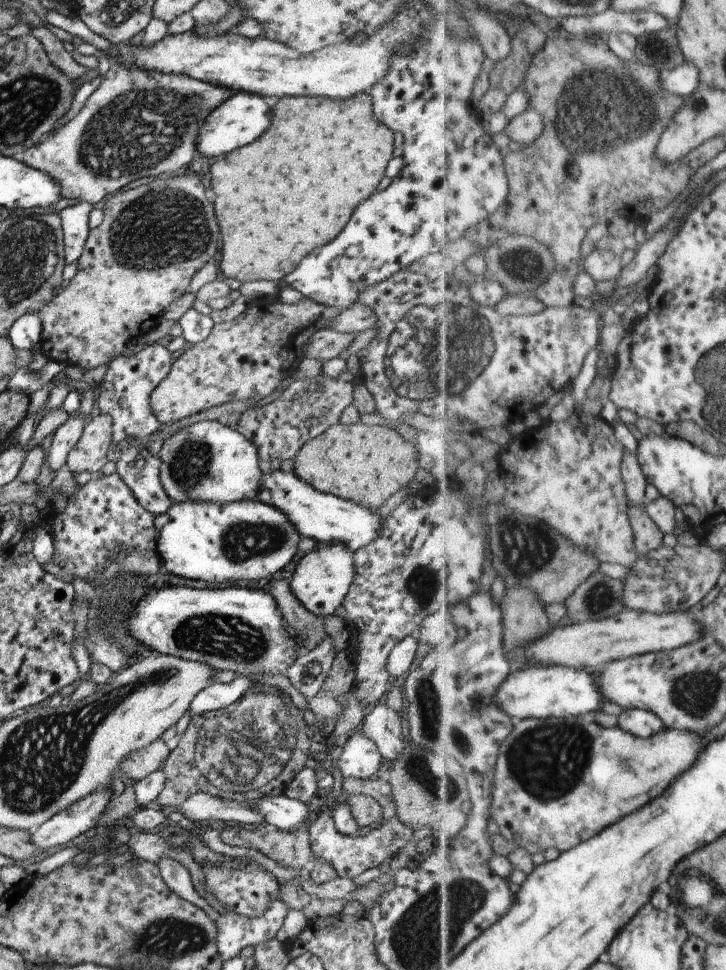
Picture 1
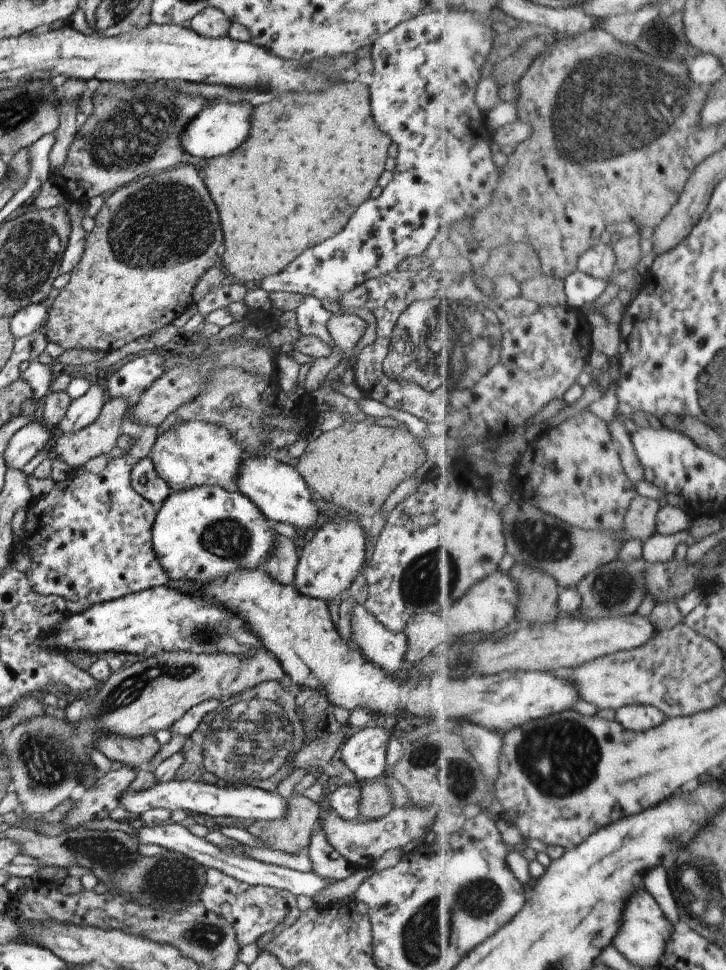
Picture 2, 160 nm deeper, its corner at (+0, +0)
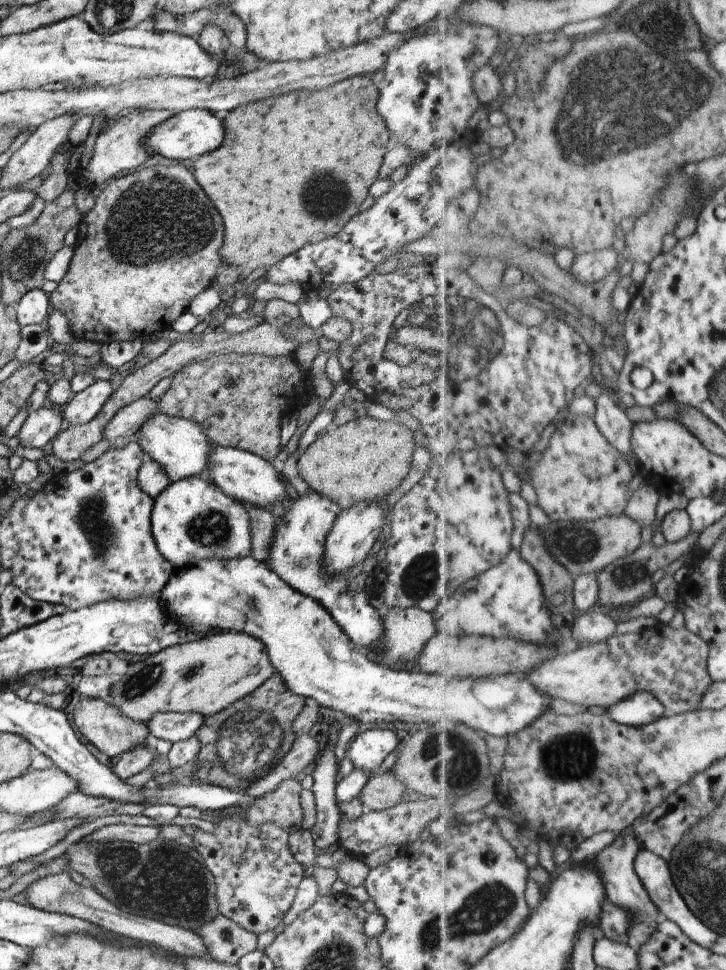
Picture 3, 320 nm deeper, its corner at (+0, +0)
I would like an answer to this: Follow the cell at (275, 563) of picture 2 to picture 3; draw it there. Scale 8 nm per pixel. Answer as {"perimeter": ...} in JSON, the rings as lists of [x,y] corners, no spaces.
{"perimeter":[[[245,504],[249,512],[252,535],[252,555],[256,561],[267,562],[277,520],[270,509]]]}

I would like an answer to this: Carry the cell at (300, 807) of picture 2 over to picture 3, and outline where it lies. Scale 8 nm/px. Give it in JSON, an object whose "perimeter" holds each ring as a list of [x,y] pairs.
{"perimeter":[[[296,778],[284,780],[273,792],[251,801],[246,808],[247,821],[253,826],[274,821],[288,832],[300,830],[303,821],[300,804],[302,790],[301,782]]]}

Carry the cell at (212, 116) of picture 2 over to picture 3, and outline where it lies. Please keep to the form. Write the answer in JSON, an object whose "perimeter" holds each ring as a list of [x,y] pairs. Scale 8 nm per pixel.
{"perimeter":[[[189,109],[172,115],[169,119],[158,124],[141,138],[141,144],[156,155],[174,160],[196,160],[198,156],[212,152],[224,140],[222,120],[216,118],[205,109]]]}

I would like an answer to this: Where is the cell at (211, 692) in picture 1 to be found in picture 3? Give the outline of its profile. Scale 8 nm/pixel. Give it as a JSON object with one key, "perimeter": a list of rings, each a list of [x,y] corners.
{"perimeter":[[[159,713],[151,717],[146,726],[156,738],[174,744],[196,735],[205,720],[197,713]]]}

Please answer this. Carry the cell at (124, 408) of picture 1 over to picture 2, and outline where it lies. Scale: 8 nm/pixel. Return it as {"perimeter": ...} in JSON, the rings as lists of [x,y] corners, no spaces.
{"perimeter":[[[149,354],[147,356],[142,356],[136,358],[136,360],[129,361],[126,365],[122,367],[111,376],[106,384],[106,393],[107,399],[115,399],[116,397],[122,397],[127,400],[129,406],[127,407],[127,414],[123,417],[123,423],[121,424],[121,432],[128,434],[132,439],[131,449],[128,449],[125,453],[122,452],[119,457],[110,458],[105,466],[105,468],[99,474],[93,473],[83,473],[78,474],[74,472],[69,474],[65,480],[56,482],[55,486],[50,490],[50,492],[43,494],[40,497],[37,497],[35,500],[27,506],[26,508],[26,518],[23,523],[21,533],[15,538],[14,541],[14,551],[13,556],[16,556],[18,553],[26,553],[30,555],[31,564],[30,567],[25,572],[29,583],[32,585],[34,591],[41,595],[56,595],[62,599],[66,599],[73,602],[88,602],[90,605],[95,605],[104,601],[111,601],[124,595],[135,593],[138,591],[143,591],[149,588],[159,587],[166,585],[169,579],[168,573],[162,568],[162,565],[159,563],[158,558],[156,558],[156,553],[153,549],[153,534],[152,527],[153,522],[155,521],[155,516],[157,510],[154,508],[154,505],[146,500],[141,494],[138,494],[131,485],[131,470],[138,464],[142,459],[150,457],[150,452],[154,441],[158,435],[156,427],[149,427],[146,425],[139,425],[131,418],[131,408],[138,402],[140,395],[169,367],[169,364],[166,362],[163,354]]]}

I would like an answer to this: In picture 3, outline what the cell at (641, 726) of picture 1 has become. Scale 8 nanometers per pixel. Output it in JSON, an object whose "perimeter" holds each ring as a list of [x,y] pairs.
{"perimeter":[[[638,691],[608,709],[608,716],[622,724],[640,728],[667,716],[667,708],[653,692]]]}

